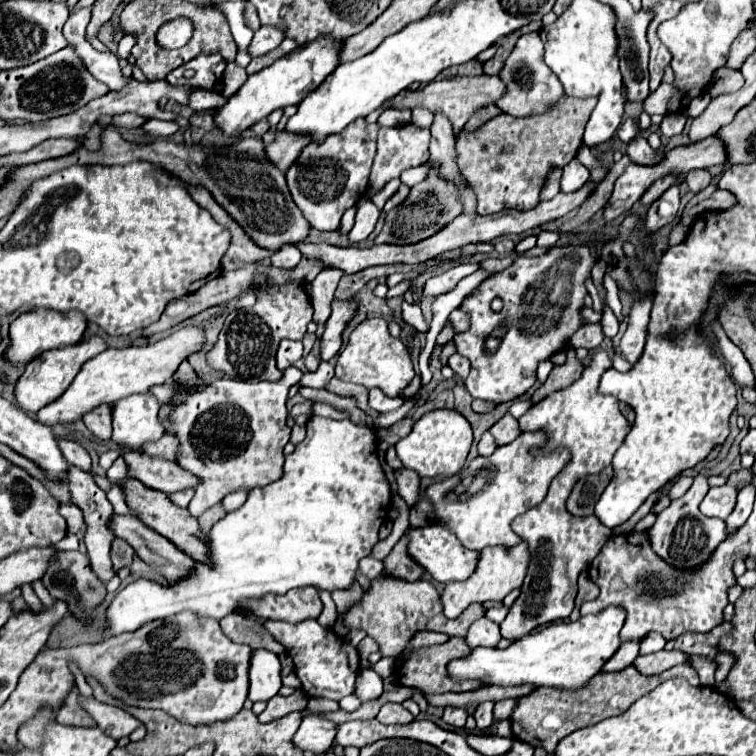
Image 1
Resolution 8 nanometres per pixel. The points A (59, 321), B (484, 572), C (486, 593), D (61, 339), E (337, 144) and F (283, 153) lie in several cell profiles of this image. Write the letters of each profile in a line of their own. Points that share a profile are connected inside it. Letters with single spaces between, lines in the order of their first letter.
A D
B C
E
F

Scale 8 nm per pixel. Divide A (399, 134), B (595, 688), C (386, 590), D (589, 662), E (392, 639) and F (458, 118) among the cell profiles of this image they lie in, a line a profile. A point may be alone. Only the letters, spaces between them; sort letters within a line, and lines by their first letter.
A
B
C E
D
F

